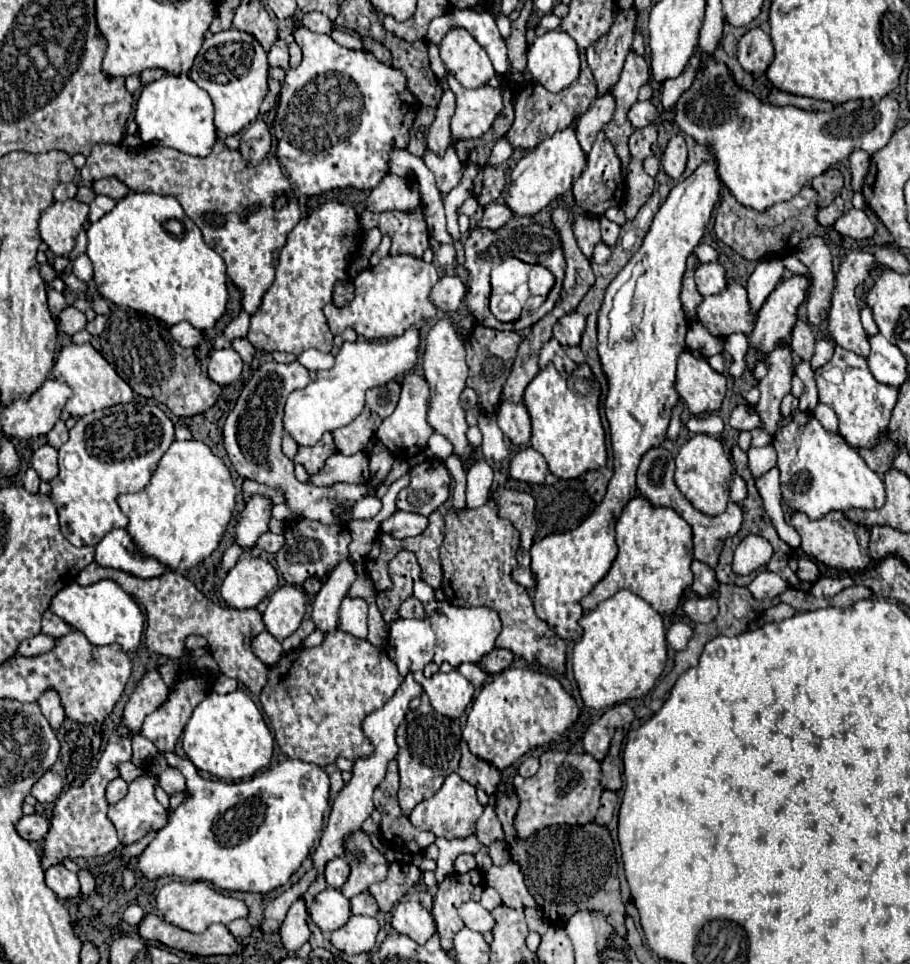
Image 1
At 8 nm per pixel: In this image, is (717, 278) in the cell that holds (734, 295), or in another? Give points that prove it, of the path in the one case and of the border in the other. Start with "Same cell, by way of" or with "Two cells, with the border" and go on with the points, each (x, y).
Two cells, with the border (704, 297), (716, 296), (718, 293), (723, 292), (723, 290), (727, 288), (729, 283)

